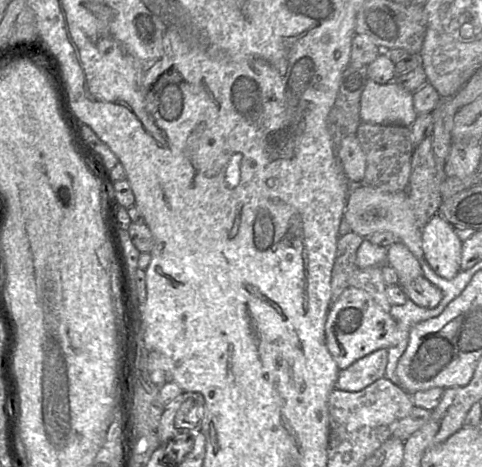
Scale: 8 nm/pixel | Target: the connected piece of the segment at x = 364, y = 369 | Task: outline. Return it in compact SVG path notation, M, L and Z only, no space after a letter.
M379 349L366 355L348 368L339 371L335 388L348 392L358 392L376 380L385 377L388 350Z

